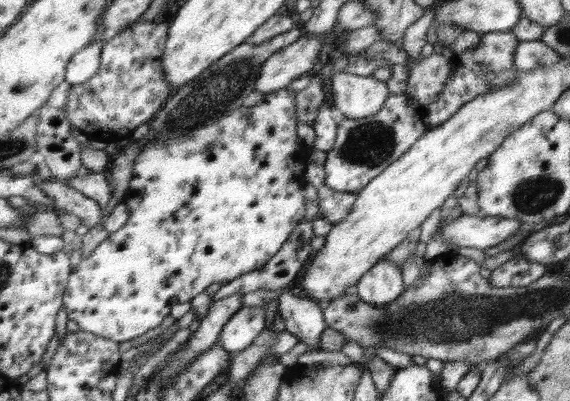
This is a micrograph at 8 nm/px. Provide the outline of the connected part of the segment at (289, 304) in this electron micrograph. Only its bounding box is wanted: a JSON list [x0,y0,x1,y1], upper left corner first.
[279,287,328,346]

